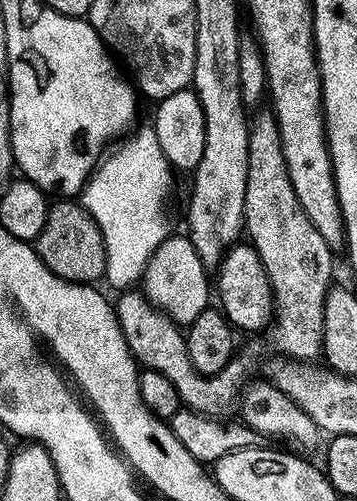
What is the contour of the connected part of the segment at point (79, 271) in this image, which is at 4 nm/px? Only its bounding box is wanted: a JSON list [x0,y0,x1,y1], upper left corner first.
[35,199,105,285]

